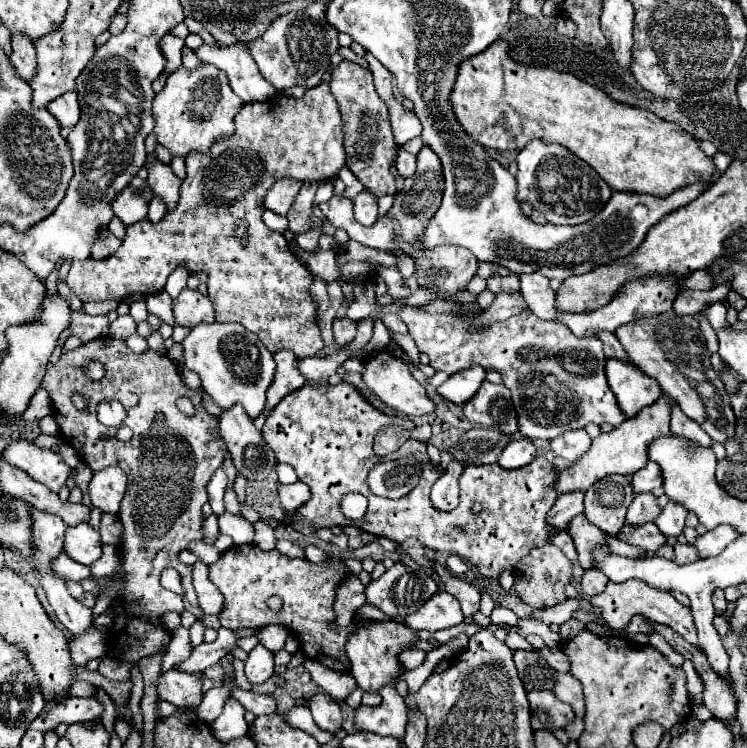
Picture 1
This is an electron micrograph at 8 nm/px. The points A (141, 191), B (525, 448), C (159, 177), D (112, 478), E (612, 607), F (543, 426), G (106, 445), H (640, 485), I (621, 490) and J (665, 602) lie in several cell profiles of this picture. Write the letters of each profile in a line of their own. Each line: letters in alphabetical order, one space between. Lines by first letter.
A
B
C
D
E J
F
G
H
I

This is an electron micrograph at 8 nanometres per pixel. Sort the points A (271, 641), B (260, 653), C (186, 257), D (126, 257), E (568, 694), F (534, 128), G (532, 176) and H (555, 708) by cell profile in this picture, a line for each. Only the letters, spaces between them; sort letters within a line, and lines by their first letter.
A
B
C D
E
F
G
H

